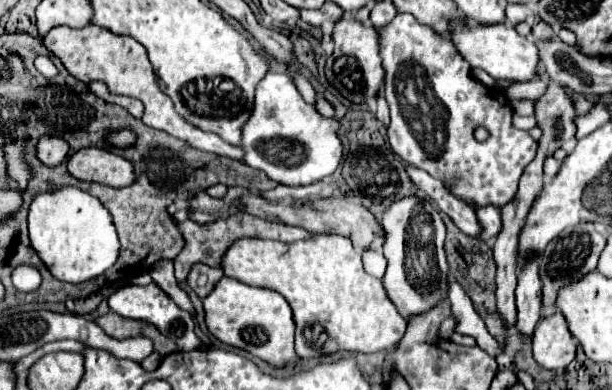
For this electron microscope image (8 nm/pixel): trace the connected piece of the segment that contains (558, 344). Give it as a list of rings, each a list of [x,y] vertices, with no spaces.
[[[555,312],[539,322],[533,334],[533,358],[547,370],[567,368],[577,354],[567,322],[561,312]]]

